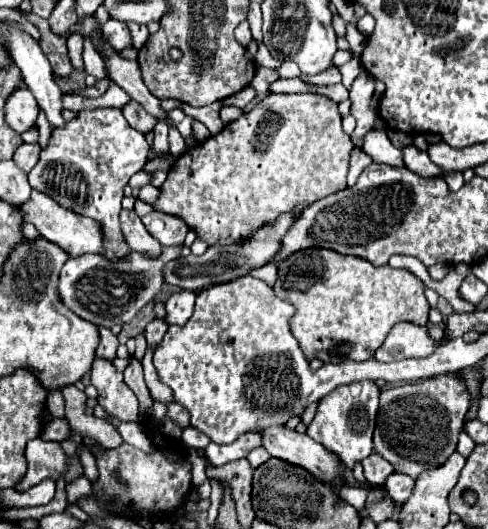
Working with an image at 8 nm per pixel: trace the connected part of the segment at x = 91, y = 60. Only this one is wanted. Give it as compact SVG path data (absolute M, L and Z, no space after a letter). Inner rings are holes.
M86 38L84 40L84 68L90 76L94 76L96 80L102 80L106 78L106 70L104 70L104 64L102 64L102 58L98 56L98 52L94 50L92 42Z

